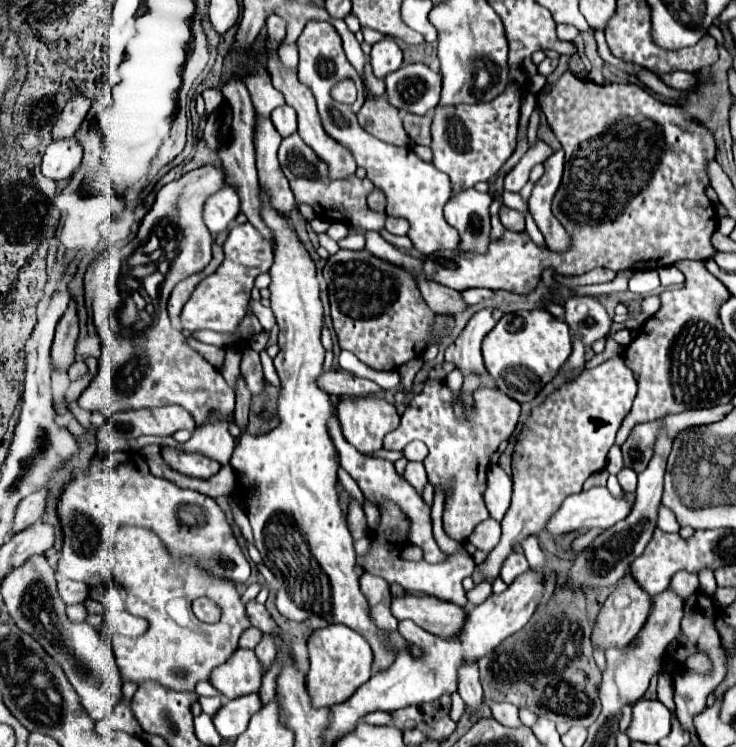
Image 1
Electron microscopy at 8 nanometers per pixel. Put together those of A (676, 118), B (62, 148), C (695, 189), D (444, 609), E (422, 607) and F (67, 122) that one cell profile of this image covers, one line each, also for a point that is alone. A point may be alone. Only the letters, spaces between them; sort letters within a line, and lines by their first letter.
A C
B
D E
F

